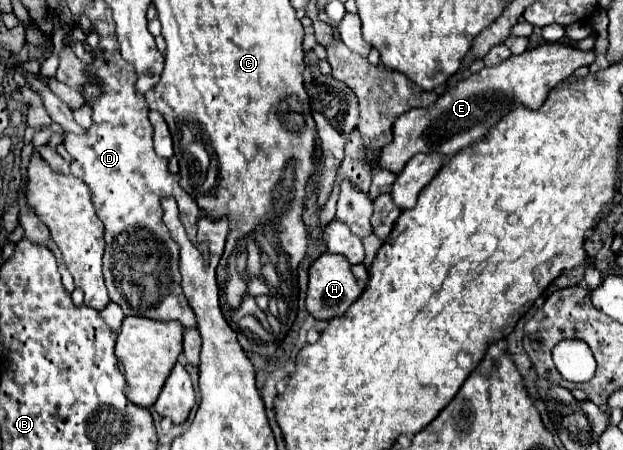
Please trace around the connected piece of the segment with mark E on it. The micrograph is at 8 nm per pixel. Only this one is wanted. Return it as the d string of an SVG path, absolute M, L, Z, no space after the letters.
M546 42L534 50L526 50L524 54L510 56L496 66L486 66L480 72L462 78L456 86L446 88L444 94L440 94L438 100L428 108L414 108L404 112L394 122L392 142L386 144L380 152L378 168L400 174L406 162L416 154L442 154L450 158L468 144L474 144L486 136L488 128L492 128L516 104L532 110L540 108L556 84L572 76L576 68L590 66L592 62L592 50L582 52L564 42Z

